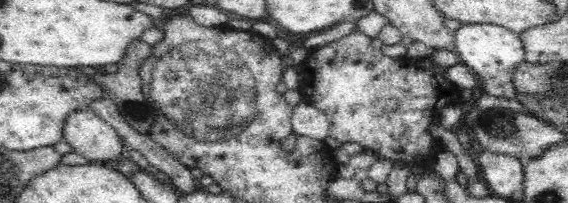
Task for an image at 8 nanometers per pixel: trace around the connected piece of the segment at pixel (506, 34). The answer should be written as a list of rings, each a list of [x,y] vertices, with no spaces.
[[[489,23],[462,24],[455,31],[454,53],[464,65],[472,68],[482,79],[482,91],[494,95],[494,97],[506,97],[506,99],[517,100],[516,90],[512,87],[511,77],[513,67],[525,60],[524,44],[519,38],[519,34],[510,31],[501,25]]]

